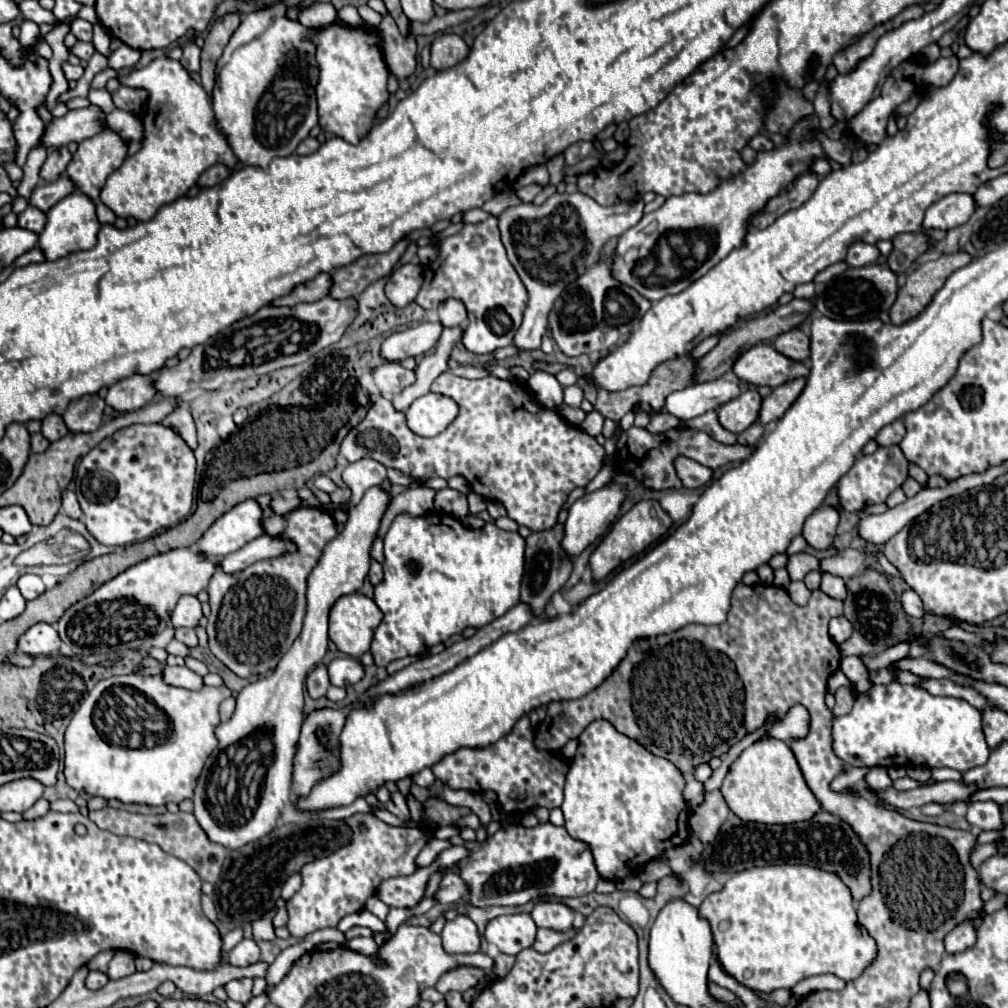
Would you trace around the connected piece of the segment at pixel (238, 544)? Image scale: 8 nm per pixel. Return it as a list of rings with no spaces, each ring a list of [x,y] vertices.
[[[249,499],[235,505],[213,523],[197,541],[197,551],[207,559],[219,559],[241,549],[261,533],[261,509],[257,501]]]

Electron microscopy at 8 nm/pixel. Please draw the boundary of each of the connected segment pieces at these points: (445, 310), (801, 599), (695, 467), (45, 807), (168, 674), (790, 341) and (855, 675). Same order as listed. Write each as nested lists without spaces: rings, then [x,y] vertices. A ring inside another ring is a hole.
[[[449,297],[447,301],[443,301],[439,305],[439,321],[443,323],[443,327],[455,327],[455,325],[465,325],[467,321],[467,311],[465,305],[453,297]]]
[[[794,581],[787,587],[787,593],[791,597],[791,601],[795,601],[797,605],[805,605],[811,597],[811,591],[807,589],[804,581]]]
[[[675,457],[673,463],[677,469],[677,477],[681,479],[683,487],[687,487],[687,489],[695,489],[695,487],[705,485],[713,475],[713,471],[709,467],[697,463],[689,457]]]
[[[41,797],[31,809],[27,809],[27,811],[23,813],[23,817],[25,817],[25,819],[37,819],[37,817],[43,817],[47,811],[49,811],[49,801]]]
[[[165,665],[165,669],[161,669],[159,675],[167,685],[173,685],[173,687],[181,687],[181,689],[189,689],[189,691],[197,691],[203,687],[203,677],[193,673],[187,667]]]
[[[799,327],[781,333],[773,345],[779,353],[795,361],[805,361],[809,357],[809,335]]]
[[[843,657],[841,659],[841,671],[851,679],[851,683],[855,685],[855,689],[859,693],[865,693],[871,687],[871,683],[869,683],[869,671],[861,663],[859,657]]]

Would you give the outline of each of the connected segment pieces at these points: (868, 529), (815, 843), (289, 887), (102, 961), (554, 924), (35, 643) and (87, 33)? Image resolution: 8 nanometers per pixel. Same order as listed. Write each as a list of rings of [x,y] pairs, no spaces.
[[[991,467],[991,477],[989,477],[989,473],[983,473],[983,475],[969,475],[969,477],[961,477],[961,479],[957,479],[957,481],[951,481],[947,487],[943,487],[943,489],[921,489],[915,497],[911,497],[911,499],[907,499],[905,503],[901,503],[901,505],[897,505],[897,507],[891,507],[891,509],[887,509],[885,513],[881,513],[881,515],[865,515],[865,513],[861,513],[861,519],[859,519],[859,523],[857,523],[857,535],[861,537],[861,539],[865,539],[865,541],[869,541],[869,543],[875,543],[875,545],[881,545],[881,543],[885,543],[885,541],[889,541],[895,533],[899,533],[905,525],[909,525],[909,521],[913,521],[913,519],[917,519],[921,513],[925,513],[927,509],[931,509],[935,503],[939,503],[939,501],[943,501],[943,499],[947,499],[947,497],[953,497],[953,495],[961,495],[963,491],[967,491],[967,481],[969,481],[969,489],[971,487],[975,487],[975,485],[979,485],[979,479],[995,479],[997,475],[999,475],[999,467]]]
[[[819,811],[813,819],[793,825],[761,825],[745,823],[739,817],[731,817],[721,825],[715,843],[707,845],[701,855],[701,865],[713,875],[735,873],[759,865],[781,865],[781,863],[803,863],[837,873],[843,883],[851,889],[855,903],[859,903],[871,891],[869,883],[869,853],[857,839],[853,829],[839,817]]]
[[[295,873],[285,885],[283,885],[283,901],[289,901],[293,895],[295,895],[295,891],[301,887],[301,875],[299,873]]]
[[[101,951],[99,955],[95,955],[95,957],[87,963],[87,967],[89,967],[91,971],[101,971],[101,973],[107,973],[107,965],[109,965],[111,957],[113,957],[113,951]]]
[[[539,903],[531,913],[537,927],[553,931],[569,931],[573,925],[573,911],[563,903]]]
[[[49,623],[33,625],[17,641],[17,649],[27,655],[55,655],[59,647],[61,647],[61,639],[55,627]]]
[[[75,19],[71,23],[71,33],[79,39],[79,41],[91,41],[93,37],[93,25],[85,19]]]

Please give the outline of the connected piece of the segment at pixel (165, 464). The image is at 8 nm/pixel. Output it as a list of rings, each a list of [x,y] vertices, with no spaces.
[[[131,425],[101,441],[79,463],[75,475],[75,493],[83,511],[81,521],[87,531],[103,545],[127,545],[145,541],[161,529],[179,525],[191,515],[195,483],[195,455],[187,443],[169,427],[157,425]]]

